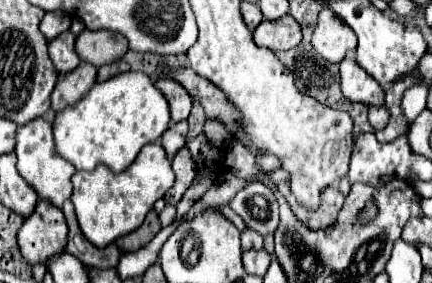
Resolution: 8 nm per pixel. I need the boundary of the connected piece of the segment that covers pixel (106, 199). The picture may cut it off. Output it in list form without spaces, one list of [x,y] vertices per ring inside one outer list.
[[[148,143],[138,153],[136,161],[120,175],[110,171],[106,165],[98,165],[94,171],[76,171],[72,177],[74,193],[72,203],[76,207],[76,217],[84,237],[96,247],[106,247],[130,231],[136,231],[152,205],[164,197],[164,193],[174,185],[174,171],[170,167],[166,151],[160,143]]]

